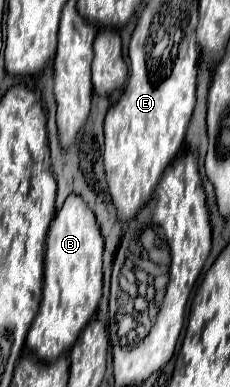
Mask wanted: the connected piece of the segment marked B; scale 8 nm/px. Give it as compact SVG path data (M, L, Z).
M71 194L63 208L57 212L55 220L51 222L49 234L47 234L47 246L45 246L45 284L43 284L43 300L39 314L35 316L31 330L27 334L27 348L43 362L53 362L53 358L59 358L61 354L69 352L73 348L73 342L79 338L81 330L87 326L87 322L93 318L97 304L103 294L103 236L99 232L99 224L95 220L95 214L89 210L85 200L79 194Z

